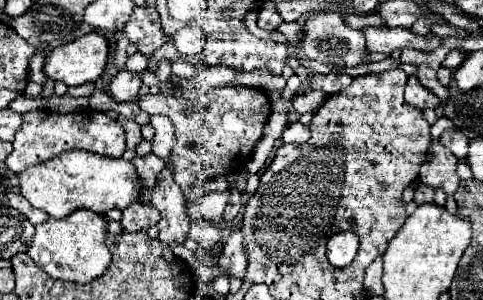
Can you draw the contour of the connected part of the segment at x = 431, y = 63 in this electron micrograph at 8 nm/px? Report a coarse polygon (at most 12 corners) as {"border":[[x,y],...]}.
{"border":[[439,46],[431,54],[403,50],[401,62],[417,66],[419,82],[443,102],[449,88],[439,84],[437,70],[451,50]]}

